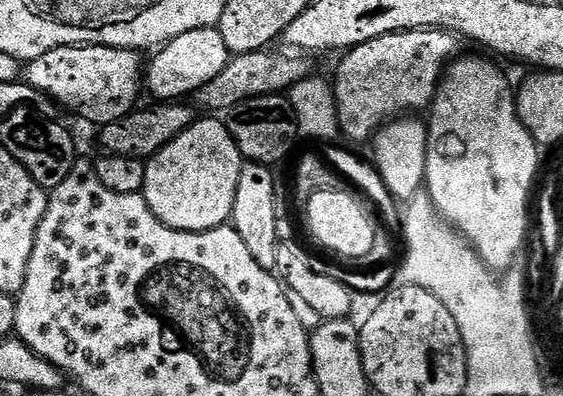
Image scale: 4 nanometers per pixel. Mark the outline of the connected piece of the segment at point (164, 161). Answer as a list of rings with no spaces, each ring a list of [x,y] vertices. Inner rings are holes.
[[[202,117],[146,162],[140,193],[154,215],[174,230],[204,232],[225,226],[234,217],[236,183],[244,159],[226,125],[217,117]]]

